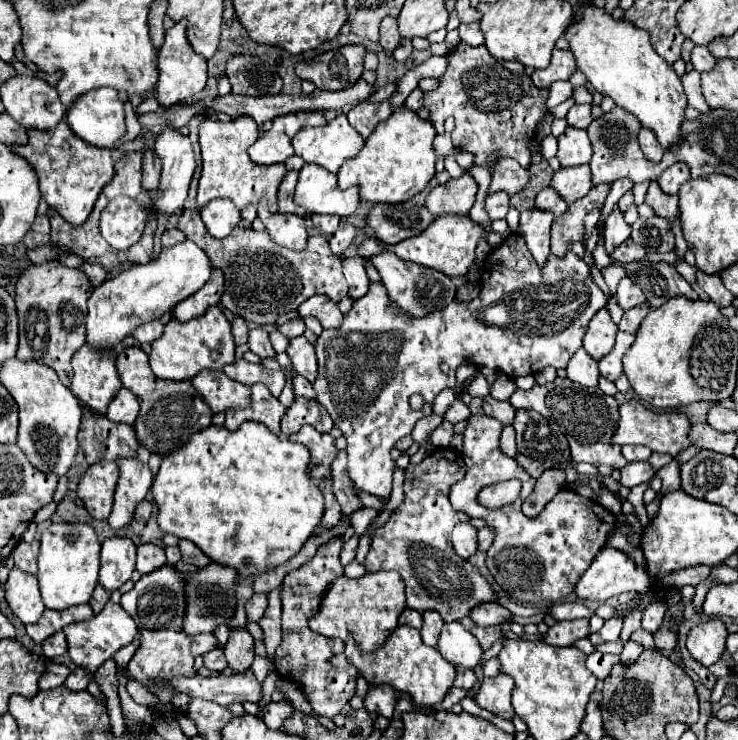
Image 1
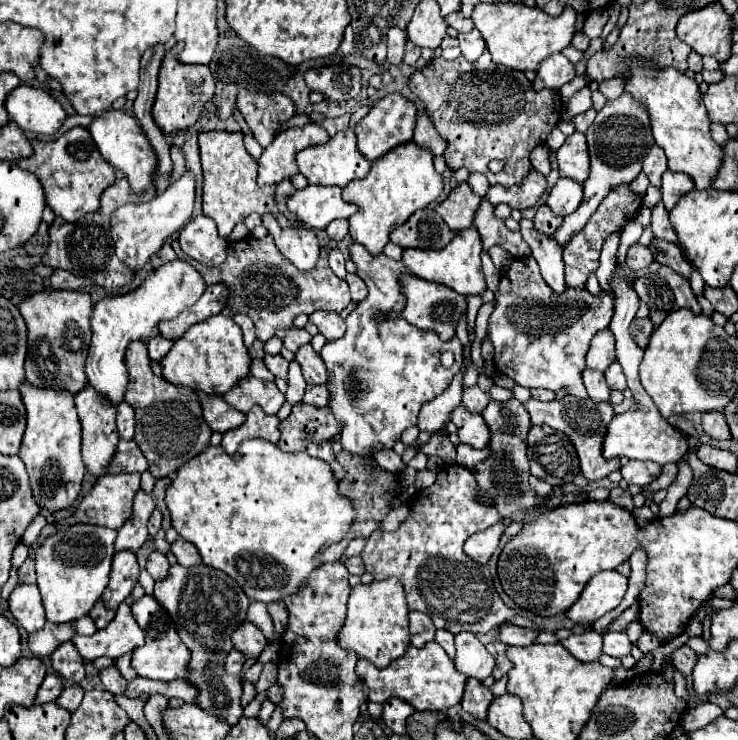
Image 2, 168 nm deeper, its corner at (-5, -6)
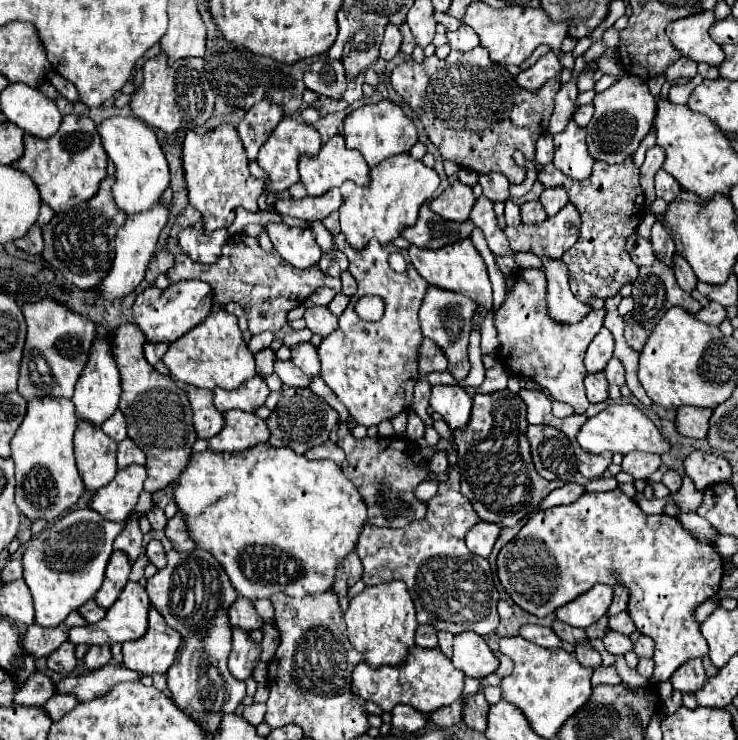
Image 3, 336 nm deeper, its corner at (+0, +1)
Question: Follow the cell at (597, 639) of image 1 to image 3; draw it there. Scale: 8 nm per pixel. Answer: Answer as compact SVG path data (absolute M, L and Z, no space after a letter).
M610 630L610 632L604 636L604 646L606 646L606 650L608 650L610 654L614 654L614 656L624 656L626 652L632 650L632 640L630 640L628 636L622 636L622 634Z

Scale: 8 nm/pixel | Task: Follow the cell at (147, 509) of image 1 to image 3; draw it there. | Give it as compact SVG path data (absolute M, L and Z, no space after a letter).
M152 508L148 514L146 514L146 518L150 520L150 524L152 524L152 528L154 530L164 530L164 526L166 526L166 516L164 516L164 510L160 510L160 508Z

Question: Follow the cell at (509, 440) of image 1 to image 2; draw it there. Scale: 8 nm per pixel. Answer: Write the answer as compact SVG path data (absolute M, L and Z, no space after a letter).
M459 443L457 445L457 463L461 463L463 467L475 467L477 463L481 463L481 461L485 461L487 457L491 457L491 449L481 449L481 451L475 451L473 447L469 447L469 445L463 445L463 443Z

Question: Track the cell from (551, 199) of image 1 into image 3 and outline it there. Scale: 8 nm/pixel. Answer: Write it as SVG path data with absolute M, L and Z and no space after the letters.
M538 200L524 202L520 206L520 214L522 214L522 224L538 224L538 222L546 220L546 212Z

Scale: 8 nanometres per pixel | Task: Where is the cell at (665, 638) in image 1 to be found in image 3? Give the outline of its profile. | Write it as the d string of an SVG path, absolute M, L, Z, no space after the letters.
M688 660L688 664L680 666L680 670L676 670L672 674L670 682L680 692L698 692L698 690L702 690L704 684L706 684L706 674L704 674L702 660Z

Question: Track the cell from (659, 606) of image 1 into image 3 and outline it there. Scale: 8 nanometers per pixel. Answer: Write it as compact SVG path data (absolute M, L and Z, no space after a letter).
M640 636L640 640L634 644L634 652L640 658L652 658L652 654L654 654L654 642L648 636Z

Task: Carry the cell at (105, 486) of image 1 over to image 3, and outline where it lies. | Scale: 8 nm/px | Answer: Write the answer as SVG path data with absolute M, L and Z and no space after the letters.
M128 466L124 470L118 470L114 480L94 494L90 506L104 518L122 522L134 512L144 480L146 480L144 466Z

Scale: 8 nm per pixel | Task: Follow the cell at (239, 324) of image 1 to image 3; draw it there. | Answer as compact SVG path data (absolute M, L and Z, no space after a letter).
M230 302L230 304L226 304L224 306L230 314L236 314L238 316L238 324L240 324L240 330L244 332L248 326L246 326L246 312L244 312L244 308L240 306L240 304L234 304L234 302Z

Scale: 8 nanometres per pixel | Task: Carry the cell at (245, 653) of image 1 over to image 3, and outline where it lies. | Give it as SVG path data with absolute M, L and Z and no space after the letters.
M244 596L236 598L236 602L228 608L228 616L230 616L232 626L240 626L240 628L244 628L248 632L258 630L264 624L264 620L258 616L258 612L254 608L254 602L244 598Z

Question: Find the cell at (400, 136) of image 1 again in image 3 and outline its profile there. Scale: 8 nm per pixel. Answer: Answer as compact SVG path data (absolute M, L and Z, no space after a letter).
M410 154L384 160L384 164L378 164L370 170L370 178L370 186L356 186L352 182L344 182L340 186L344 198L344 204L338 210L340 226L342 234L346 236L346 242L354 250L364 248L370 238L376 238L380 244L390 244L402 234L404 228L414 226L420 206L428 198L432 198L440 184L436 170L426 168L420 160L414 160Z

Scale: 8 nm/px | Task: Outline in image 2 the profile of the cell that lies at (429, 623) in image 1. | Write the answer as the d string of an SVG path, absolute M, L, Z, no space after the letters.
M437 629L437 633L435 633L435 641L445 649L445 653L447 653L449 657L453 657L453 655L455 655L453 633L449 633L449 631L445 631L445 629Z

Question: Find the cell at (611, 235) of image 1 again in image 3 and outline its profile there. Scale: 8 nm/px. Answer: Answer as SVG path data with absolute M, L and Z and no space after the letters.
M614 404L602 410L600 414L588 418L578 432L578 444L590 454L602 454L606 450L620 452L620 454L628 454L632 450L664 454L666 450L670 450L670 444L662 438L662 434L652 424L652 420L644 416L634 404Z

